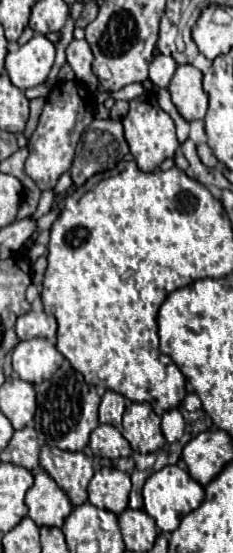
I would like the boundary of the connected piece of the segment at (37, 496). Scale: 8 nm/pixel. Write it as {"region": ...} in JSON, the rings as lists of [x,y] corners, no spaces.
{"region":[[[43,469],[35,475],[35,483],[25,495],[25,505],[29,517],[39,527],[63,527],[67,515],[73,511],[69,497]]]}

